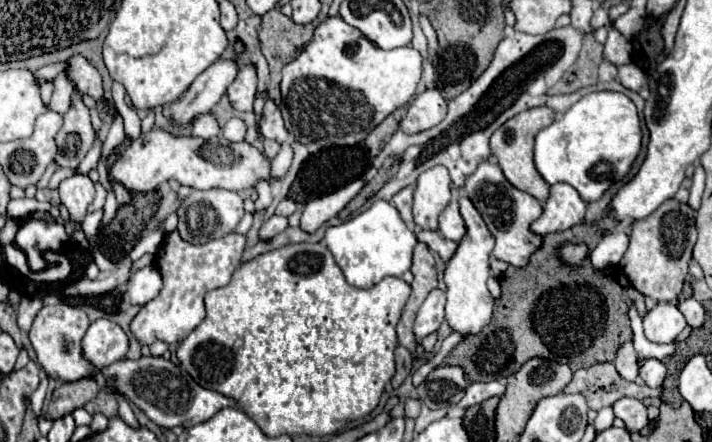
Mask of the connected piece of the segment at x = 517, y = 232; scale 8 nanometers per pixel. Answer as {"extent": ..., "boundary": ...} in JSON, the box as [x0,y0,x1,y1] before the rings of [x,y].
{"extent":[463,160,543,266],"boundary":[[[483,160],[477,166],[477,170],[471,176],[467,176],[463,188],[467,192],[467,198],[479,210],[479,214],[483,216],[483,220],[489,226],[491,234],[495,236],[493,256],[507,262],[507,264],[513,264],[513,266],[527,264],[531,252],[535,252],[543,242],[541,236],[537,236],[529,230],[529,224],[535,218],[539,218],[541,212],[543,212],[539,200],[535,200],[531,194],[511,186],[507,182],[507,178],[503,176],[499,164],[495,164],[493,160]]]}

